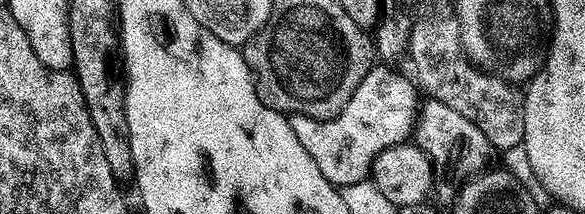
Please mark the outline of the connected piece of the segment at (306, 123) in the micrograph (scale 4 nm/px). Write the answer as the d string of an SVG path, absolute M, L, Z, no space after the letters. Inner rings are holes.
M387 66L372 68L369 74L365 74L361 86L353 90L353 98L349 98L349 102L345 102L343 109L331 120L314 120L308 116L296 114L290 117L291 129L293 134L297 134L297 142L301 142L305 150L309 150L309 158L317 162L317 170L321 170L321 174L325 174L325 178L329 178L331 184L342 186L366 181L377 154L381 154L381 150L389 146L404 143L412 135L417 111L421 104L420 99L415 98L417 88L410 79L407 81L405 77L391 70L394 69Z

